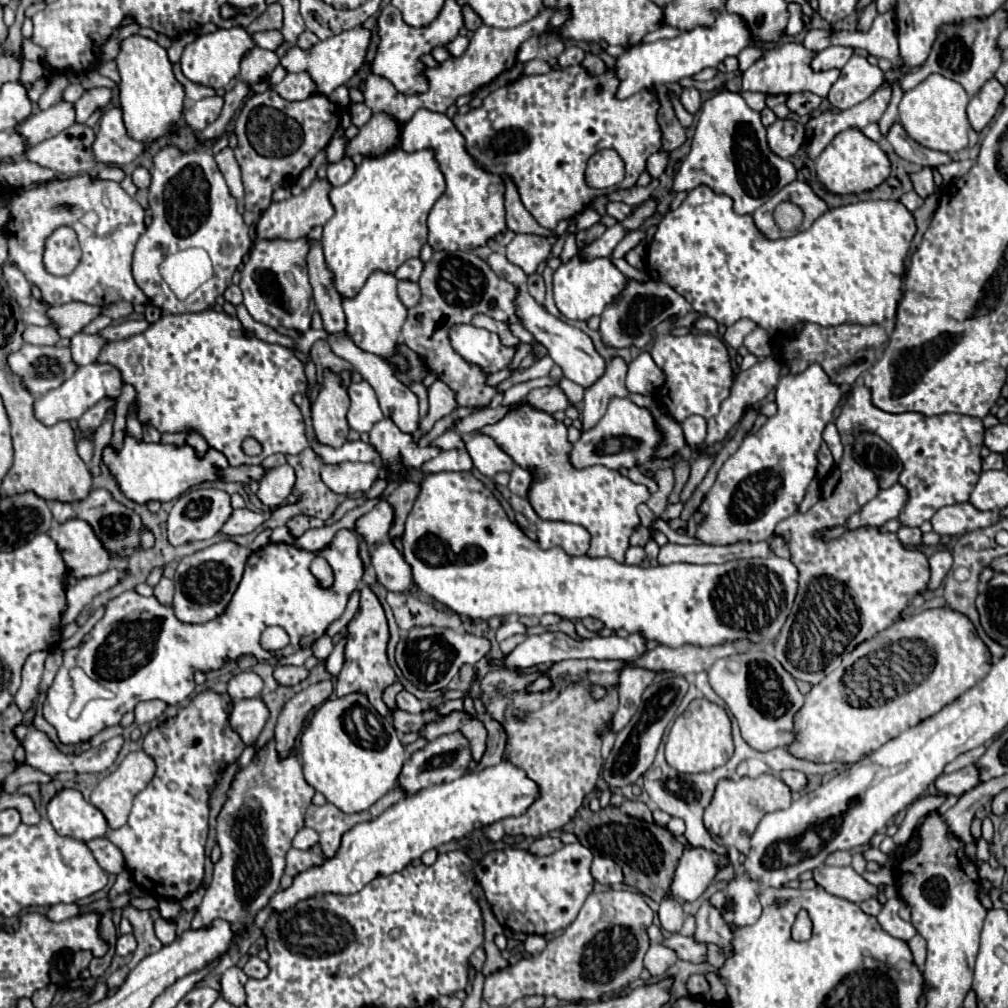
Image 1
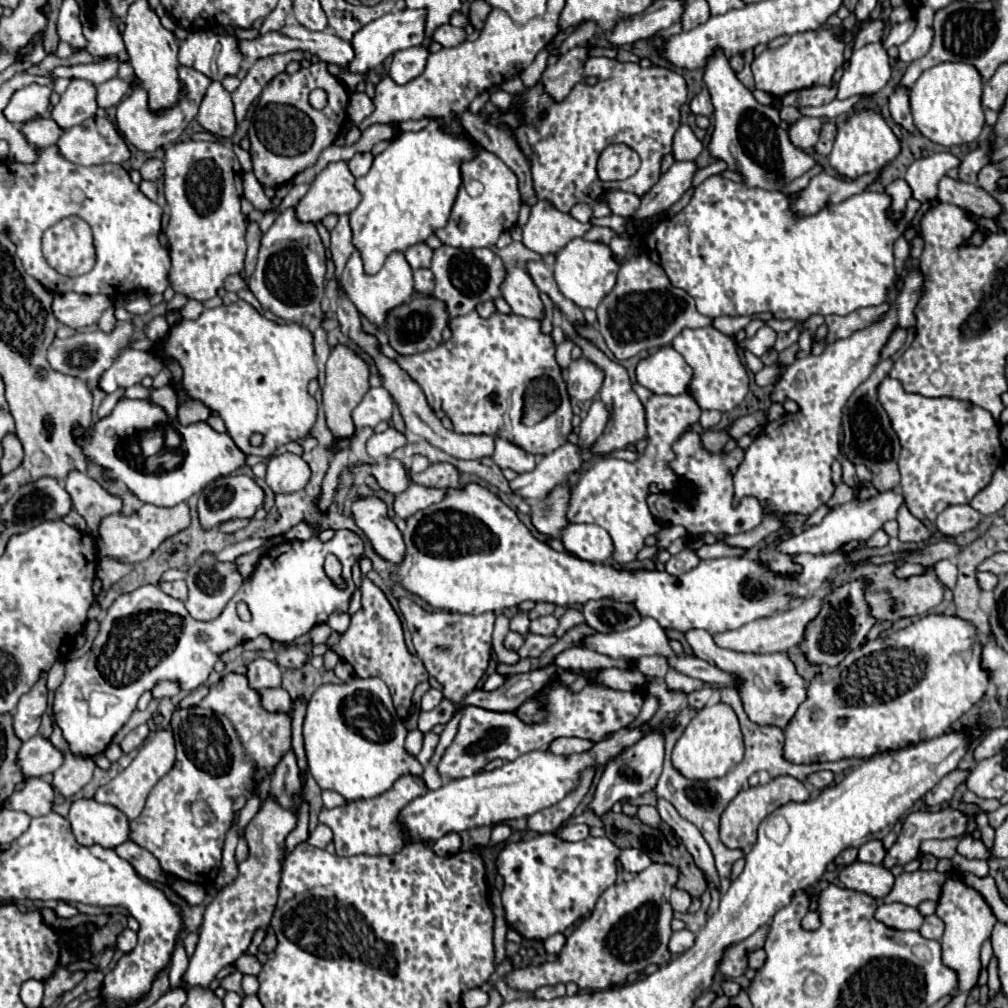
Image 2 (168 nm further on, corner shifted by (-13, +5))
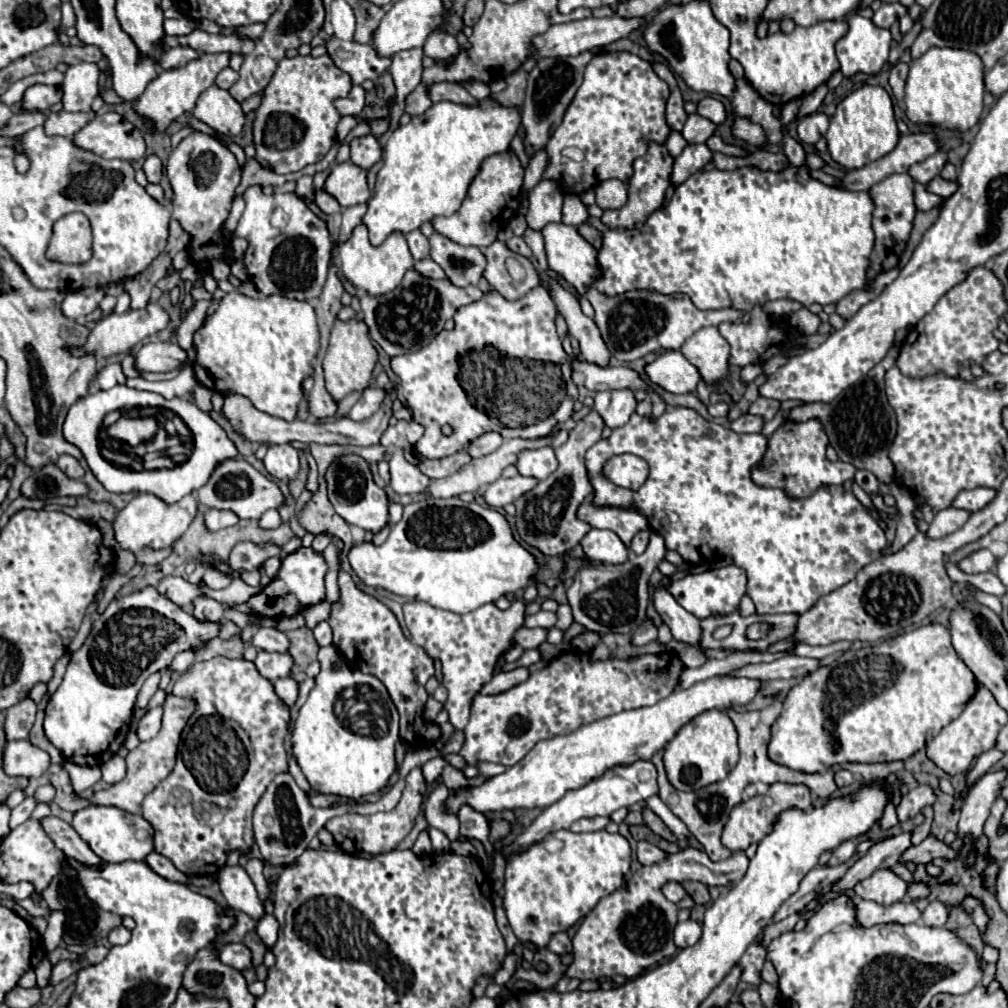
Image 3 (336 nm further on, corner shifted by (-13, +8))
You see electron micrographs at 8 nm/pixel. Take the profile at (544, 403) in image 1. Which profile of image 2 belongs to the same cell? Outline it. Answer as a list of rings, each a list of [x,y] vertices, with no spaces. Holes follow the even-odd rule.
[[[580,358],[570,364],[570,372],[566,376],[566,390],[572,400],[592,400],[600,390],[604,374],[592,362]]]

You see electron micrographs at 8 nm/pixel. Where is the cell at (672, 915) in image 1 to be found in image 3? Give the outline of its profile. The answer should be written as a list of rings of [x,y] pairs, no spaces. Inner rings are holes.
[[[670,881],[670,883],[662,885],[662,893],[664,893],[664,897],[666,897],[666,899],[670,899],[672,903],[678,903],[678,901],[686,895],[684,887],[682,887],[680,883],[676,883],[676,881]]]

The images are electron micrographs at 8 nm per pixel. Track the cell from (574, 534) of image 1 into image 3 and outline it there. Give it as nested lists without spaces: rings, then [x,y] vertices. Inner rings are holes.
[[[592,529],[584,539],[582,539],[582,549],[586,557],[592,561],[600,563],[626,563],[630,549],[620,541],[620,537],[612,531],[606,529]]]

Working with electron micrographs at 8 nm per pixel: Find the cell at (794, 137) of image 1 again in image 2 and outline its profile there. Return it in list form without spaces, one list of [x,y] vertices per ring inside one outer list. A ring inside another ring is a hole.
[[[804,116],[804,118],[800,118],[798,122],[794,122],[794,124],[788,128],[788,138],[790,138],[790,142],[792,142],[796,148],[810,150],[810,148],[814,148],[816,142],[818,142],[820,128],[822,128],[822,122],[820,122],[818,118]]]

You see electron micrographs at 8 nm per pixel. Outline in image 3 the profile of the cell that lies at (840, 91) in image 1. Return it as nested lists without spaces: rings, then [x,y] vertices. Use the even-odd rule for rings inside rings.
[[[850,15],[848,33],[836,43],[836,57],[840,61],[840,71],[850,77],[858,71],[878,73],[886,63],[892,43],[888,29],[876,27],[872,19]]]

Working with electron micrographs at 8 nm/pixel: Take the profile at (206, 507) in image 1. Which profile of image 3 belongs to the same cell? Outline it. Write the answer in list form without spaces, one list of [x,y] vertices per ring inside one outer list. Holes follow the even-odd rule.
[[[226,459],[214,469],[208,483],[198,489],[198,501],[204,503],[206,507],[230,509],[240,519],[260,519],[260,515],[264,511],[278,509],[278,507],[284,505],[284,493],[280,491],[280,487],[272,479],[264,477],[248,461],[244,461],[244,459]]]

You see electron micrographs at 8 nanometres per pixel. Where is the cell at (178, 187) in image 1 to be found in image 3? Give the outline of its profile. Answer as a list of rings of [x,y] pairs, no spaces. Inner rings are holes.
[[[194,131],[180,141],[174,153],[170,153],[166,173],[174,189],[172,219],[180,221],[180,225],[192,235],[192,241],[188,245],[192,263],[216,257],[224,257],[226,263],[232,263],[228,237],[222,231],[222,223],[228,217],[234,199],[234,189],[238,187],[242,173],[242,167],[238,165],[232,151],[226,149],[218,139],[202,131]]]

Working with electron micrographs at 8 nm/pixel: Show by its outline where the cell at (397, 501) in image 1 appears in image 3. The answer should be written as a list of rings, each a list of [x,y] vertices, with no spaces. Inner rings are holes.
[[[454,453],[444,459],[420,459],[418,469],[432,479],[440,479],[440,477],[448,477],[448,475],[456,473],[468,461],[472,461],[472,457],[468,453]]]

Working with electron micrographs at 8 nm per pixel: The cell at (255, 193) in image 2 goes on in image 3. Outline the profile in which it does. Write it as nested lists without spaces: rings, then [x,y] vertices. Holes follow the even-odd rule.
[[[250,187],[242,197],[246,201],[246,209],[238,221],[236,235],[248,241],[242,263],[250,275],[250,281],[262,295],[276,293],[300,301],[316,299],[322,293],[330,267],[332,239],[326,223],[314,215],[296,193],[264,195],[260,187]],[[278,207],[282,207],[288,217],[288,223],[282,229],[270,225],[270,217]]]

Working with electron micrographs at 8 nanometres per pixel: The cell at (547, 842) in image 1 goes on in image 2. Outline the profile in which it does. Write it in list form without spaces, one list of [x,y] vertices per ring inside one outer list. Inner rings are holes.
[[[568,824],[568,826],[560,828],[556,832],[556,836],[564,842],[578,842],[578,840],[588,838],[590,834],[588,834],[588,826],[584,826],[584,824]]]

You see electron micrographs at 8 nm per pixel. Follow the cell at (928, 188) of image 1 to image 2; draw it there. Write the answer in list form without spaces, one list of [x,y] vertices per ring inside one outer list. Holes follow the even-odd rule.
[[[944,176],[938,184],[938,200],[962,206],[968,212],[984,218],[994,218],[1000,214],[1000,206],[996,204],[996,200],[982,188],[978,188],[976,184],[952,180],[948,176]]]

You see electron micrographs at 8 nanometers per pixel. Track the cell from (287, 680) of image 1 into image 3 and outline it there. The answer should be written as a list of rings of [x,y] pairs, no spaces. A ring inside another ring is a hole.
[[[258,627],[258,631],[252,637],[252,645],[258,649],[264,649],[264,651],[284,653],[284,651],[288,651],[290,641],[282,631],[278,631],[274,627]]]

